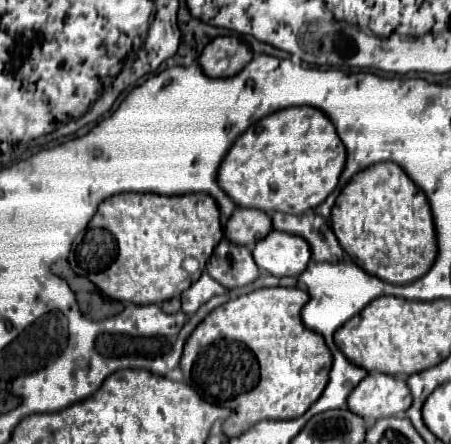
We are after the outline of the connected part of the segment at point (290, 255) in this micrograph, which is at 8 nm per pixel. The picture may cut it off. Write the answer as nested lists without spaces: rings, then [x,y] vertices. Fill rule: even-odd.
[[[272,230],[252,250],[254,262],[274,276],[300,276],[310,260],[308,242],[292,234]]]

